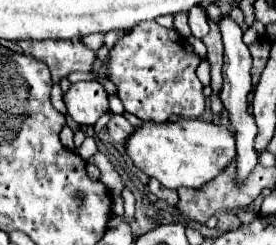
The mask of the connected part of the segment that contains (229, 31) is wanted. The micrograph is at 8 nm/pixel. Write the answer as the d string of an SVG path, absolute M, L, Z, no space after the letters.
M225 16L219 24L219 30L223 34L223 44L225 44L225 64L223 64L223 90L221 90L221 102L225 106L225 112L229 116L231 128L235 130L235 142L237 142L237 178L235 184L241 186L251 170L257 166L257 150L255 150L255 138L257 138L257 126L255 118L249 112L249 92L253 88L251 84L251 52L247 44L243 42L243 30L231 22L229 16Z

